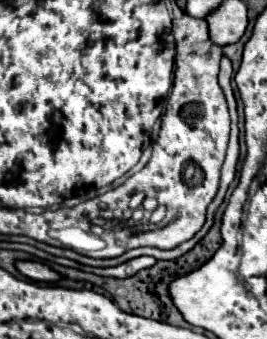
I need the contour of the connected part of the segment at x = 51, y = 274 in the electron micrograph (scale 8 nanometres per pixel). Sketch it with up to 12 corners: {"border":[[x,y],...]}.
{"border":[[18,260],[16,270],[34,282],[56,282],[58,272],[34,260]]}

